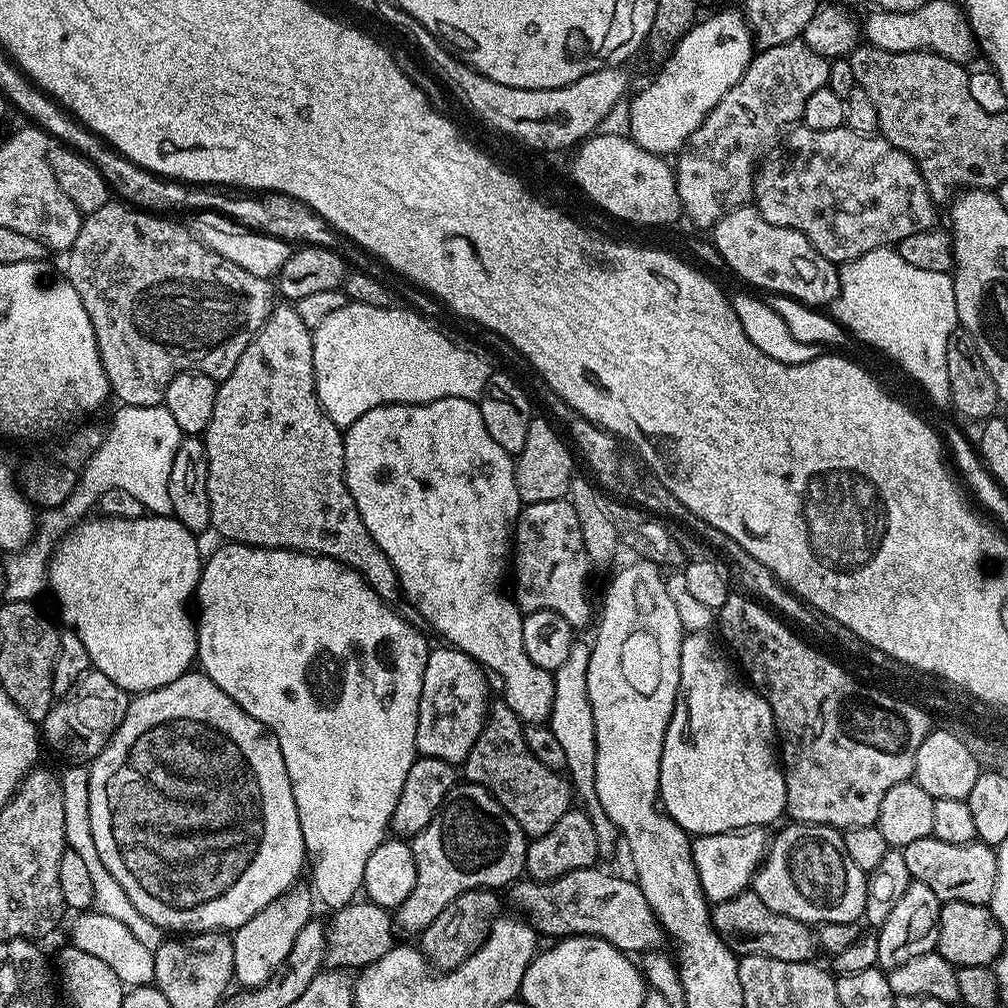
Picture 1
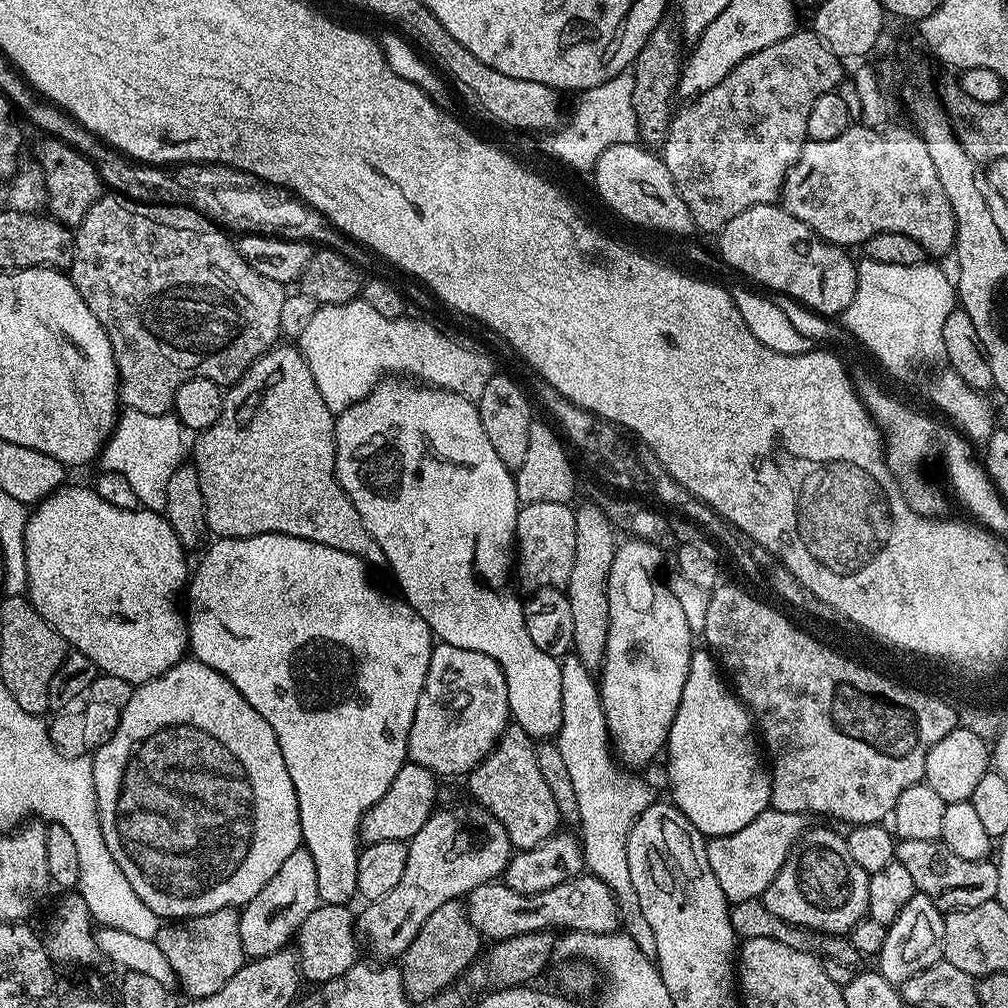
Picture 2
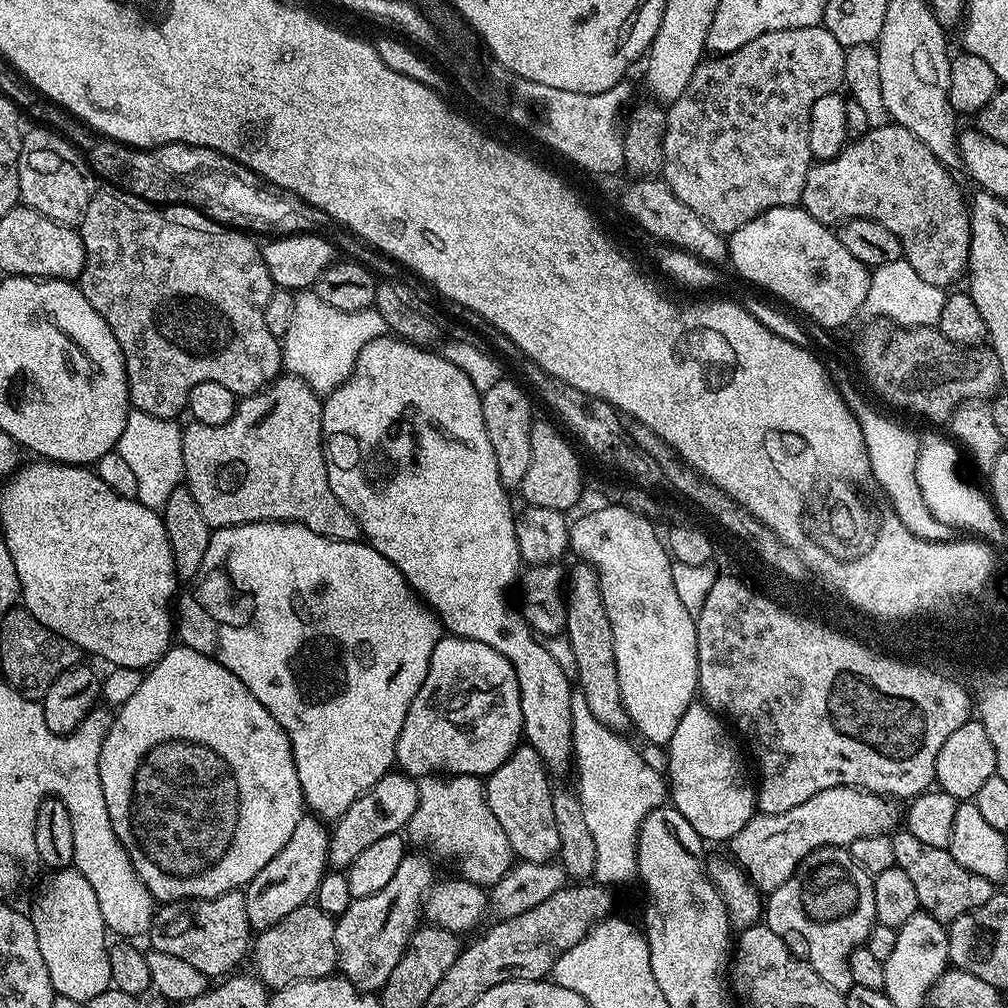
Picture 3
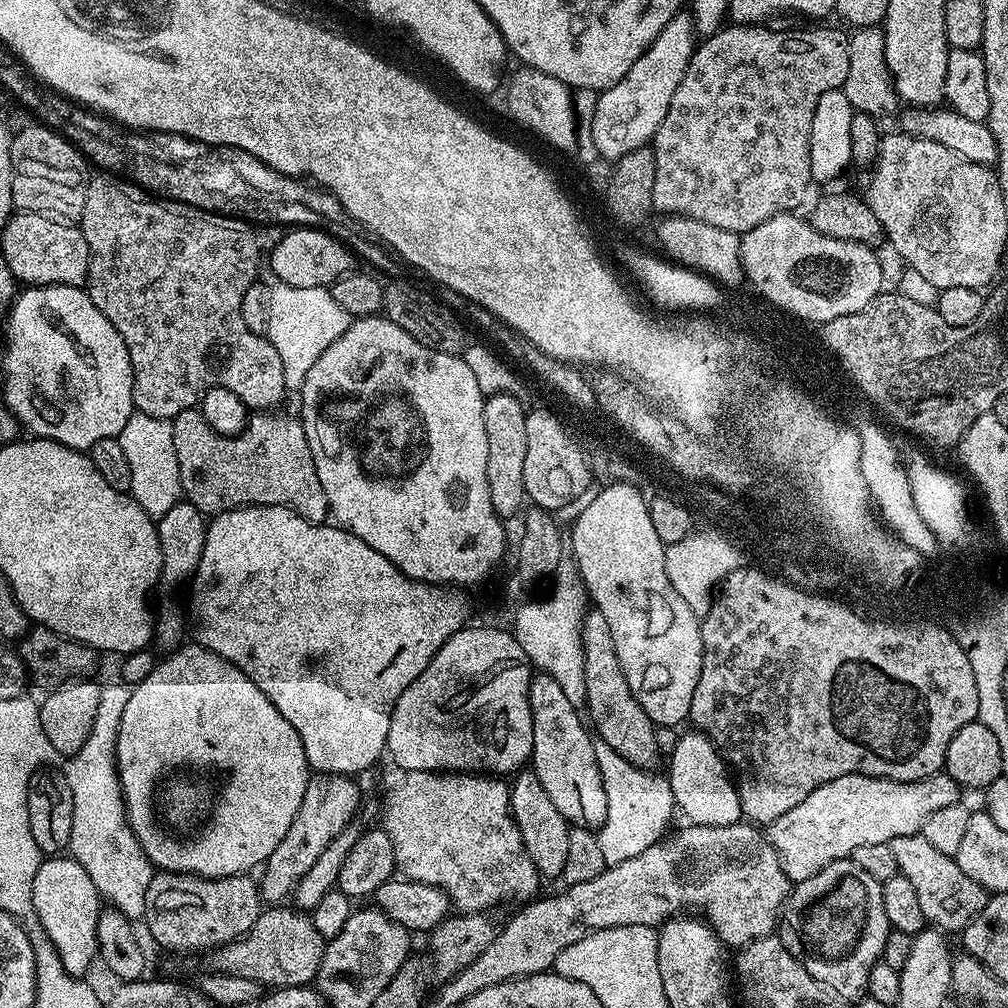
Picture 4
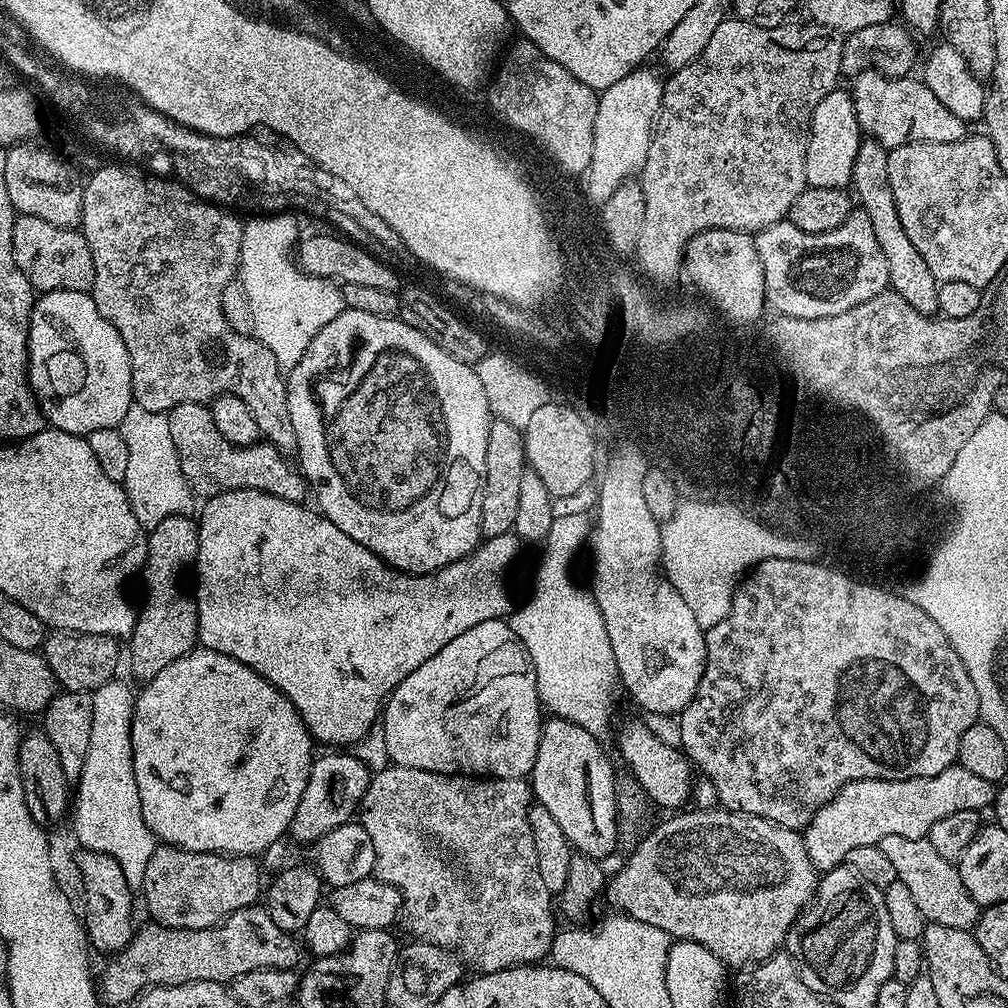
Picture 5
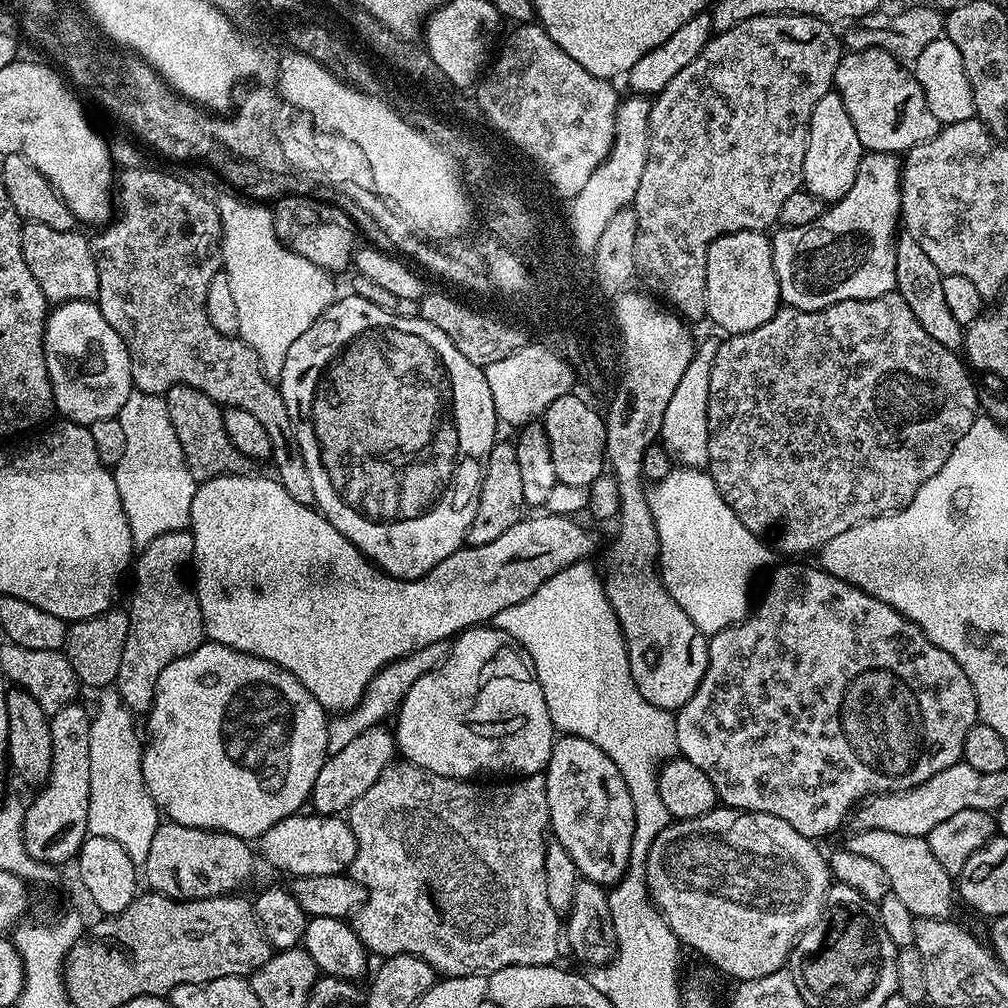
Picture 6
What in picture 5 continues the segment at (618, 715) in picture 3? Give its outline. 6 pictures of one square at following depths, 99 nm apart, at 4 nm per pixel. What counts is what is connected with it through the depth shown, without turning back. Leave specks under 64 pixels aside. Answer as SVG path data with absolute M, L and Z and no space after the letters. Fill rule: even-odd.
M647 723L628 724L620 732L620 756L625 764L632 768L632 776L637 780L639 791L644 792L660 808L680 810L694 796L694 765L680 748L666 746L648 729ZM640 783L640 784L639 784ZM644 791L644 792L643 792Z

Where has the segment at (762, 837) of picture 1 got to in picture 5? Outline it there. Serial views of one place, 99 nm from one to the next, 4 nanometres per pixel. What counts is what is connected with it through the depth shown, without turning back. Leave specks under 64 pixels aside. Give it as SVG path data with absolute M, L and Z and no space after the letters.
M959 762L951 764L946 770L938 770L933 776L922 778L906 778L905 780L855 780L850 782L830 802L826 802L814 814L802 835L806 854L816 867L817 873L829 872L832 868L844 864L846 854L854 850L854 846L870 846L879 844L880 839L890 834L898 834L898 838L914 838L923 840L934 822L942 822L942 818L950 818L950 814L958 814L958 810L991 809L996 797L997 785L986 782L986 778L977 778L971 770L966 770Z

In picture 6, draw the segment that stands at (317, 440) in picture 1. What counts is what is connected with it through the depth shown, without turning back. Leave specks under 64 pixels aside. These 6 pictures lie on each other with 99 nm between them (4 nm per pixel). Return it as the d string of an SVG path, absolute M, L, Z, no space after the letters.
M176 384L166 394L170 422L174 422L174 434L182 446L182 454L197 481L208 480L211 476L247 476L250 461L226 438L224 413L221 405L212 400L202 390L194 390L185 384Z

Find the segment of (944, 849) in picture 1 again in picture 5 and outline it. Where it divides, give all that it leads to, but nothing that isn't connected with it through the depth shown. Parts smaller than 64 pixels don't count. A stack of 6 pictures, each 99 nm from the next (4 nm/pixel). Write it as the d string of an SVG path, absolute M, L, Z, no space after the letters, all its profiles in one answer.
M890 834L880 839L879 845L882 854L886 854L886 859L894 866L896 879L902 882L902 886L906 886L906 890L910 890L910 895L914 898L918 910L922 910L925 921L966 929L971 929L975 925L978 919L978 905L974 898L970 898L970 890L962 886L959 867L953 861L942 858L942 854L934 850L934 846L927 838L915 840L914 838L898 838L898 834Z

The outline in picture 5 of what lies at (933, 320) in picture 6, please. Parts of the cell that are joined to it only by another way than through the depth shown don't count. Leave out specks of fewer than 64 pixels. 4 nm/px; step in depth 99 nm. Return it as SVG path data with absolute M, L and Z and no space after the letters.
M872 137L861 139L858 154L855 156L851 187L859 205L861 202L863 206L861 209L871 222L874 236L887 258L889 287L906 299L914 310L927 316L935 315L939 311L940 282L934 278L926 258L915 249L914 242L910 241L906 230L903 229L902 220L898 215L897 200L890 185L888 153L889 151Z

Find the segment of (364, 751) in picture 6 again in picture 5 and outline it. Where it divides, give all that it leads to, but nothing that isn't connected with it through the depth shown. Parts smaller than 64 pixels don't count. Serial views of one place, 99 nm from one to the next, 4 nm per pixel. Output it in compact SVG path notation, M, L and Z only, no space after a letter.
M354 754L332 756L329 760L313 759L306 790L302 790L302 802L298 802L298 810L292 819L290 836L310 842L349 823L357 815L358 805L368 793L368 784L372 777L373 773Z

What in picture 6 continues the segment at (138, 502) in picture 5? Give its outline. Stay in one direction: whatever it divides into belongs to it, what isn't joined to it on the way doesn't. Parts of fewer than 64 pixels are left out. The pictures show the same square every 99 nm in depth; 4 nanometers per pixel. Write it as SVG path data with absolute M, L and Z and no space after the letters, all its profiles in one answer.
M133 390L118 418L126 433L126 454L122 454L122 462L114 465L118 498L122 498L122 510L126 510L130 522L133 545L143 546L154 542L158 534L189 527L190 502L198 481L188 469L163 395Z

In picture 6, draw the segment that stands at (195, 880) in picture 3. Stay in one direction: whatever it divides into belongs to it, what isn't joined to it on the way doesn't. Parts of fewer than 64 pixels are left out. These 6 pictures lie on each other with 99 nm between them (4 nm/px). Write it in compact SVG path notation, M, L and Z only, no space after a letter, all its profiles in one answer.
M211 642L200 644L190 654L172 660L170 666L166 666L166 670L160 672L152 710L147 713L146 720L148 720L148 736L146 732L146 743L143 745L142 778L146 782L146 790L150 790L150 798L154 798L156 807L161 813L173 824L234 834L249 842L264 836L266 830L282 822L282 818L297 815L303 809L300 807L309 803L312 787L318 778L318 770L322 770L325 760L330 755L328 750L329 713L324 711L318 698L314 698L314 694L310 694L310 690L306 690L306 686L302 686L298 678L294 678L294 674L282 670L282 666L266 658L251 656L234 650L230 646Z

